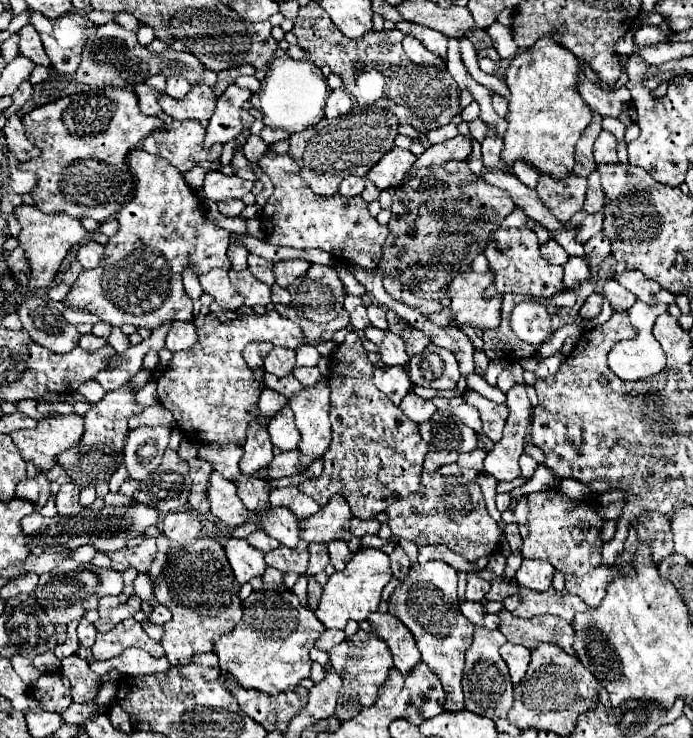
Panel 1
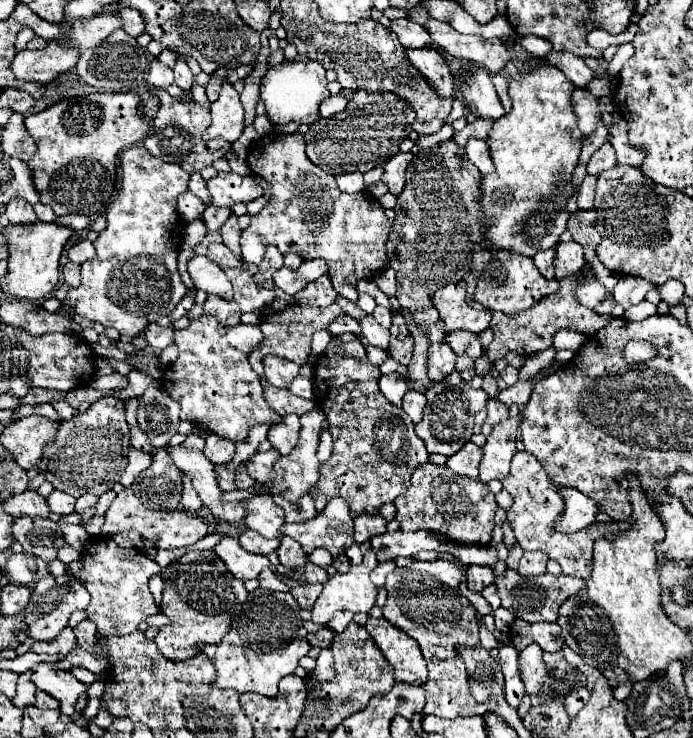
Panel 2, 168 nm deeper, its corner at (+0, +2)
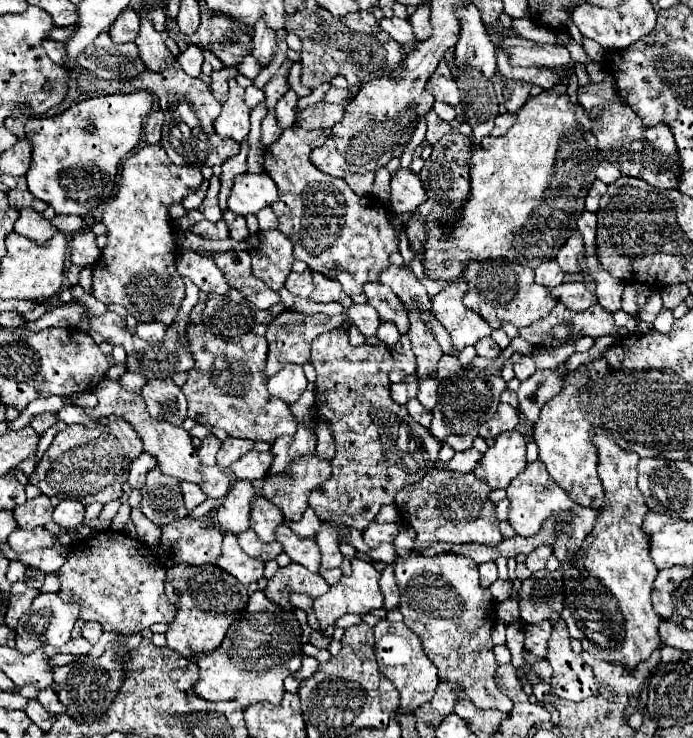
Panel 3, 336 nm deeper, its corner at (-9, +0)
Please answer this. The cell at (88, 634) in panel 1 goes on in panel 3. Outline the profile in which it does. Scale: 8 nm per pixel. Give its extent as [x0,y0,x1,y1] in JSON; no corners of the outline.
[83,621,103,645]

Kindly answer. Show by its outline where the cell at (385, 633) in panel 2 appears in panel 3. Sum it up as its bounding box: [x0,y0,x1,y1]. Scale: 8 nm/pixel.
[375,619,439,711]

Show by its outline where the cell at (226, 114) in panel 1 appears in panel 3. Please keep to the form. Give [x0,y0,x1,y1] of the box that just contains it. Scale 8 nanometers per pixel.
[213,79,251,141]

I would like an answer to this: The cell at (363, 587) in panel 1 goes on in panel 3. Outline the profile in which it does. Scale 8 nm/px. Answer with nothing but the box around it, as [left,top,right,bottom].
[313,559,383,631]

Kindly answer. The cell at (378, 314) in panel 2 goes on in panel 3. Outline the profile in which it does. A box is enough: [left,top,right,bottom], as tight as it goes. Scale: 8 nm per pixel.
[377,323,399,347]

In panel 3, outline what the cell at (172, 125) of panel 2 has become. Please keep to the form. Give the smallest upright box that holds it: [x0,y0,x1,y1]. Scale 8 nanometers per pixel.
[133,63,239,167]

